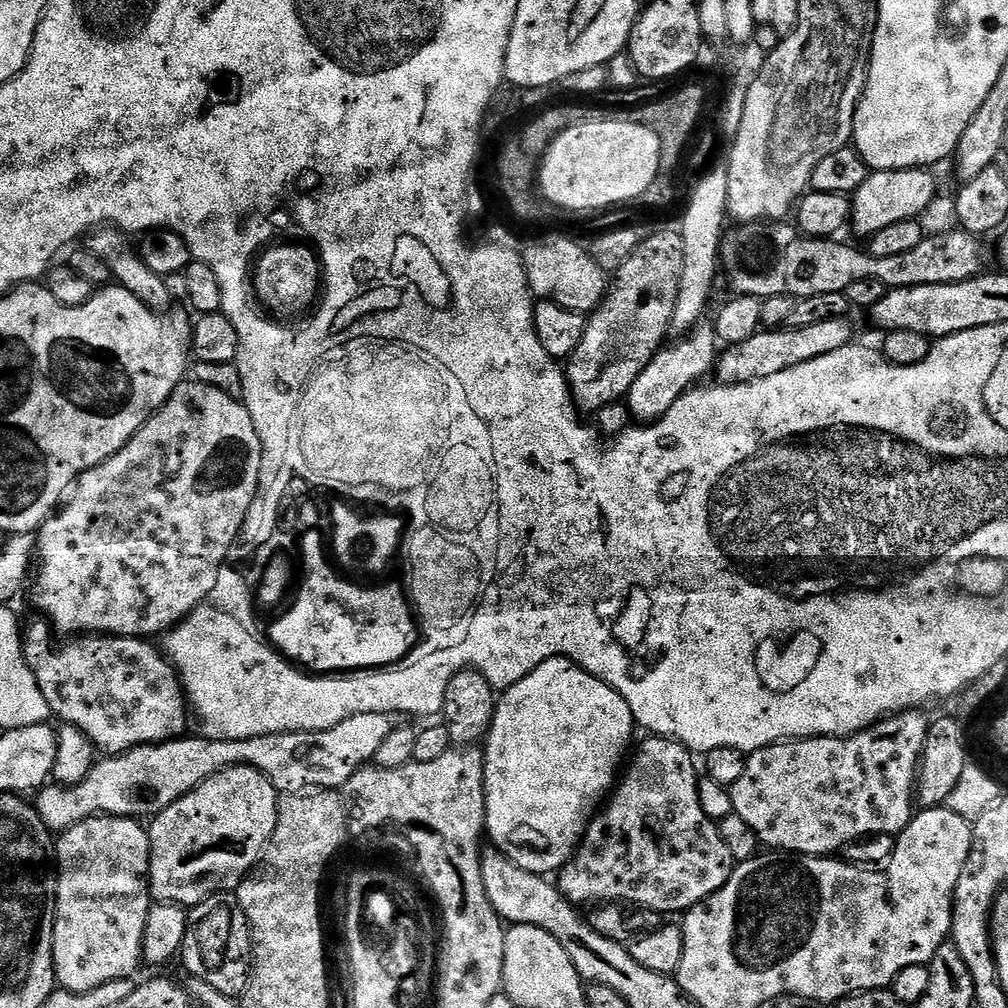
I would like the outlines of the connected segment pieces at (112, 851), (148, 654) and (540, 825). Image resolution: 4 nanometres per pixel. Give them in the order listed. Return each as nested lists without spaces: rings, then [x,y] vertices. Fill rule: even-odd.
[[[95,816],[73,828],[59,833],[56,840],[56,866],[58,869],[58,894],[56,895],[56,921],[54,922],[54,954],[52,968],[56,971],[57,985],[66,992],[93,992],[106,982],[127,980],[135,977],[135,972],[142,968],[144,959],[144,935],[146,922],[153,906],[152,890],[148,886],[150,870],[150,838],[148,829],[139,819],[127,816]]]
[[[36,618],[23,633],[24,657],[50,706],[53,717],[82,730],[101,753],[120,756],[141,744],[164,744],[183,737],[189,731],[190,705],[184,694],[180,675],[155,643],[131,636],[84,634],[56,644],[57,637],[47,619]]]
[[[563,656],[542,662],[542,666],[526,674],[522,682],[503,689],[482,748],[487,839],[515,864],[522,866],[522,870],[559,873],[576,855],[588,825],[613,791],[618,773],[633,747],[632,728],[634,721],[626,698]]]

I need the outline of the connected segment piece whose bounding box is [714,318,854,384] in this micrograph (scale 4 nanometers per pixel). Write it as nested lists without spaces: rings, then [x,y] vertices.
[[[845,318],[816,322],[805,328],[795,327],[792,332],[761,330],[746,342],[725,347],[714,369],[714,376],[717,376],[720,384],[748,384],[751,380],[770,378],[770,374],[782,374],[782,370],[803,368],[806,362],[821,360],[823,356],[851,345],[854,338],[850,321]]]

